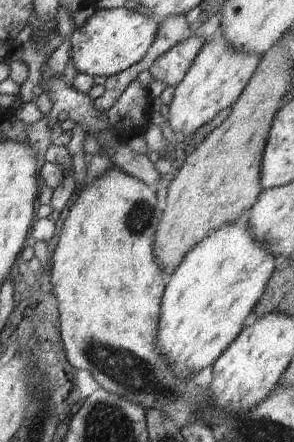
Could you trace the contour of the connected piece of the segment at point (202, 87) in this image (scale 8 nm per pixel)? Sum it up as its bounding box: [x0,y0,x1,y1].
[165,37,258,140]

